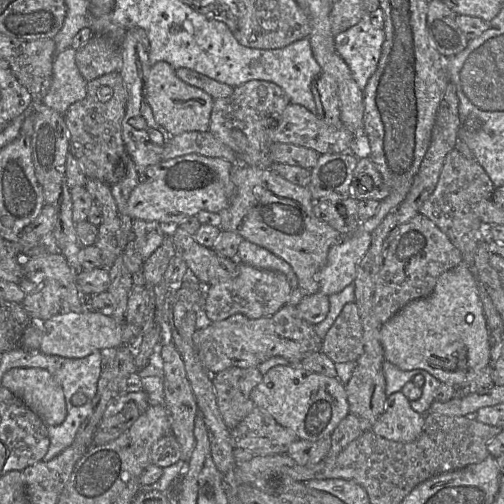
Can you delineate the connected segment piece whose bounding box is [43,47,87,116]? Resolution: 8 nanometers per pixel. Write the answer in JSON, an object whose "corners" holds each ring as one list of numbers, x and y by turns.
{"corners":[[68,47,55,56,52,83,43,99,45,105,63,116,73,103,82,100,87,93,87,82,78,70,75,55,76,50]]}

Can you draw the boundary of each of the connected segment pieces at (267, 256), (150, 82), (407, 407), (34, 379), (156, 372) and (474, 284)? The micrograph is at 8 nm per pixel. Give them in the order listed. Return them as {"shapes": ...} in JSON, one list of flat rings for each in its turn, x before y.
{"shapes":[[[241,241,237,260,258,269,280,272,287,277,292,289,298,286,297,276,285,260,252,242]],[[159,61,151,66,144,87,144,96,155,121,172,137,191,131,209,131,214,99,202,89,182,81,169,63]],[[402,391,387,396,383,414,372,431,388,440,411,442,421,433,425,415,416,412]],[[32,367,10,369,3,376,2,386,21,399,46,425,57,426,65,420,67,407,62,386,47,370]],[[158,346,150,356,149,363,137,371,140,384,145,391,149,404,164,404,164,362]],[[463,261,443,273,432,293,413,300,381,325,385,361,401,370,426,370,442,383,464,385,468,375,494,361,494,343,479,297,479,284]]]}

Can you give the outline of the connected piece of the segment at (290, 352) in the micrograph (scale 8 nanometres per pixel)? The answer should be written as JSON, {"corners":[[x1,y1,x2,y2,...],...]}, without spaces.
{"corners":[[287,303,272,316,251,319,243,314,234,314,222,321,210,322,207,326,197,329,193,339,202,364,210,374,215,375,231,367,258,367,275,356,285,358,289,364,297,364,310,353,321,349,322,340,317,336,314,326,300,316,297,306]]}

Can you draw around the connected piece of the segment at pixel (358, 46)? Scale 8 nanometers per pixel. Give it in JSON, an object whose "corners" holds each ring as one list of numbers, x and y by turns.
{"corners":[[367,12,359,23,335,36,337,52,362,90,377,69,385,39,384,31,374,27,369,14]]}

